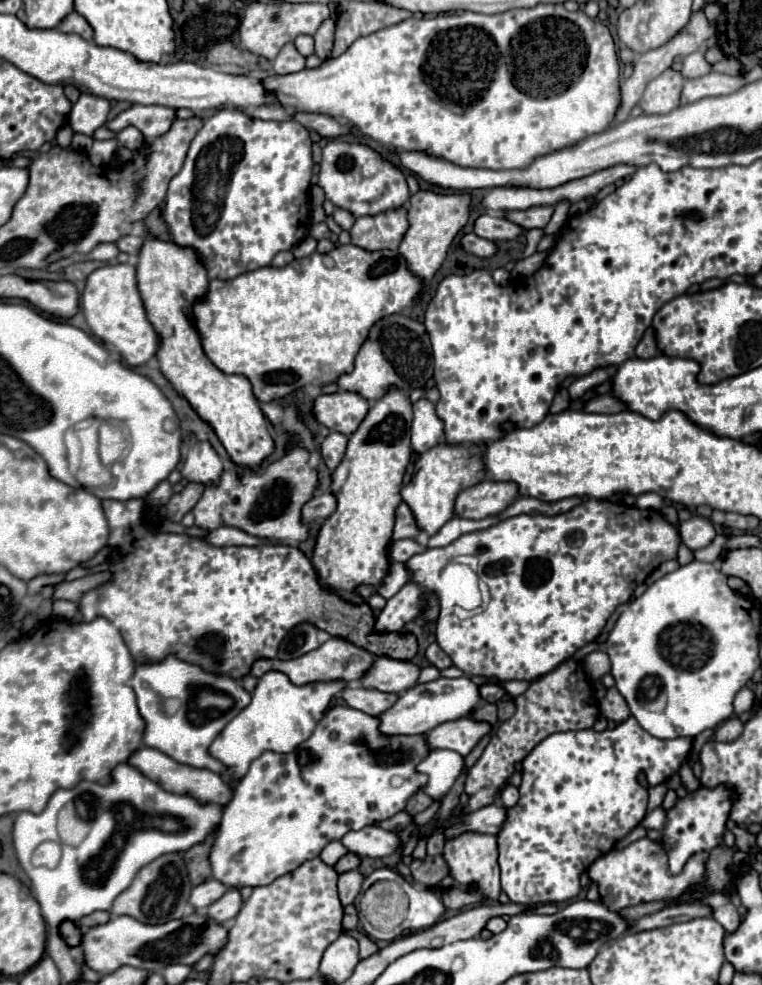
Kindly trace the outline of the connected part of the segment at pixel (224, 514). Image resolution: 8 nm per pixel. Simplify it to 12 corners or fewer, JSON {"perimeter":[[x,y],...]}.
{"perimeter":[[309,451],[237,477],[193,507],[195,527],[305,541]]}

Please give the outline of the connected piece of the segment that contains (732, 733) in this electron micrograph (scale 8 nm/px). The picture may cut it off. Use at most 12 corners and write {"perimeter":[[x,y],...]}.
{"perimeter":[[739,717],[723,721],[715,729],[717,741],[735,741],[743,733]]}

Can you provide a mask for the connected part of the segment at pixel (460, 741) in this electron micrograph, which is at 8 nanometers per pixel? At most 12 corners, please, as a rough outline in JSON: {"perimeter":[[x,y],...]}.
{"perimeter":[[457,719],[429,735],[433,749],[453,749],[467,757],[491,723]]}

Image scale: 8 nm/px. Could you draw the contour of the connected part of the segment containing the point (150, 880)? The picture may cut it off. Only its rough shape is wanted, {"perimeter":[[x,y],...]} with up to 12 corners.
{"perimeter":[[183,857],[145,865],[111,913],[161,925],[185,915]]}

